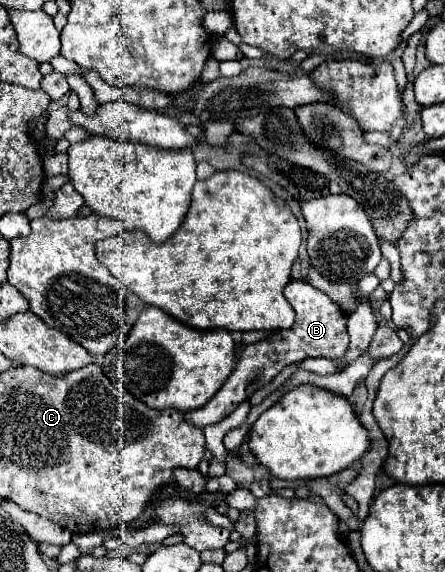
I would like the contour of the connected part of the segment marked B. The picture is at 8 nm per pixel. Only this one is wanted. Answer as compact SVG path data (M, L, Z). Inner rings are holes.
M297 279L291 281L285 287L285 297L291 303L291 307L297 311L295 323L289 329L281 329L275 335L271 335L269 339L245 345L239 363L235 367L235 371L231 373L229 381L225 381L225 385L215 393L215 397L211 397L211 401L195 411L187 411L185 413L185 421L189 421L191 425L203 429L207 425L219 423L221 419L225 419L229 413L235 411L235 407L247 399L251 395L251 387L253 393L259 389L259 385L269 383L279 371L283 371L283 367L295 363L295 361L303 361L307 357L329 357L329 359L341 359L347 345L349 345L349 335L347 335L347 327L345 327L345 313L339 309L337 303L333 303L325 293L317 291L311 283Z

